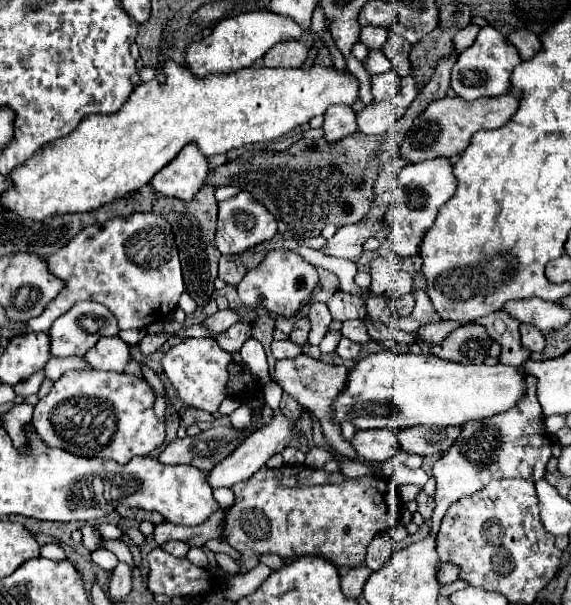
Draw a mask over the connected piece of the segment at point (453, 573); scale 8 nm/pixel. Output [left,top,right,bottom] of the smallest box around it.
[437,563,459,585]

